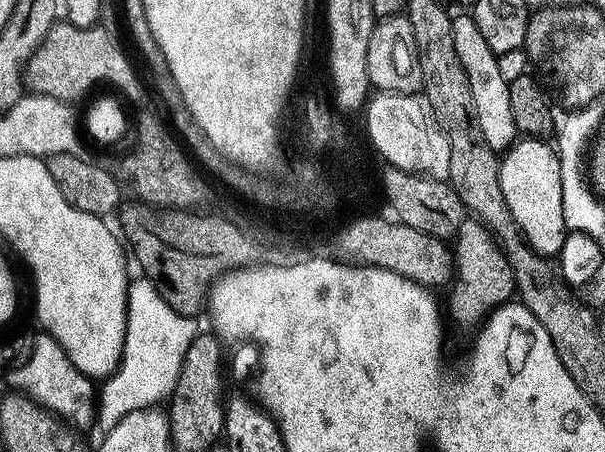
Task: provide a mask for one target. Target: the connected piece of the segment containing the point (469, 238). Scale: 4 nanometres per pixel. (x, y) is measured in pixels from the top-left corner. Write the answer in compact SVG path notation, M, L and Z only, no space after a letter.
M477 220L463 222L459 233L453 238L453 254L454 280L446 290L445 313L461 328L474 330L486 321L497 306L508 304L516 296L515 280L503 249L495 242L493 234Z

